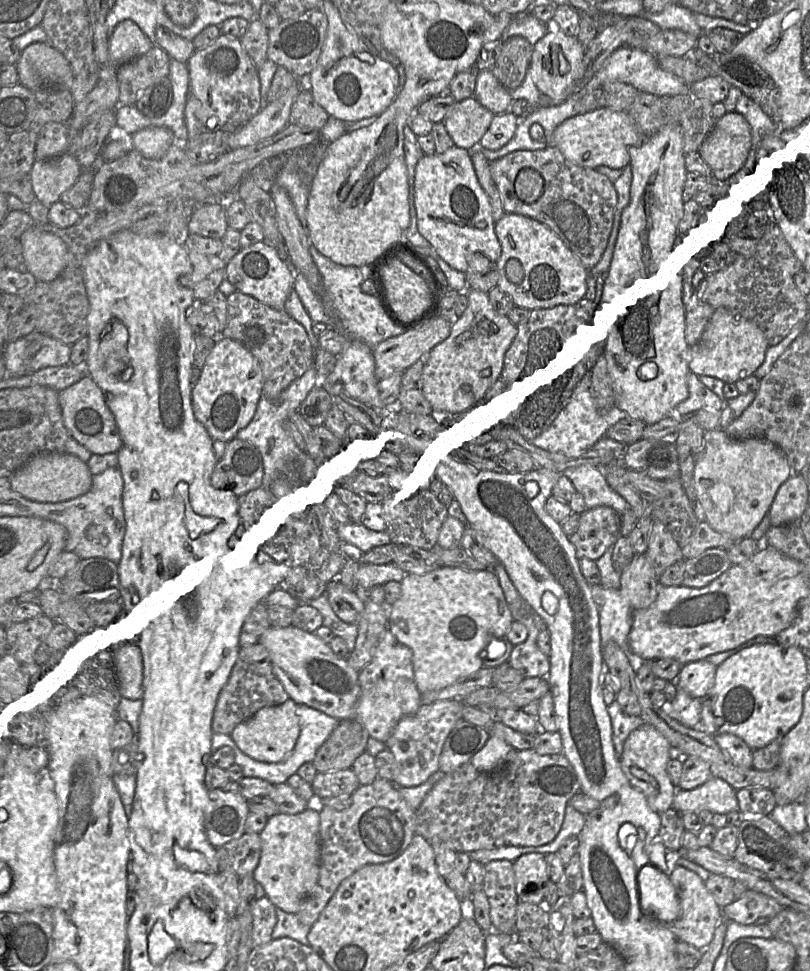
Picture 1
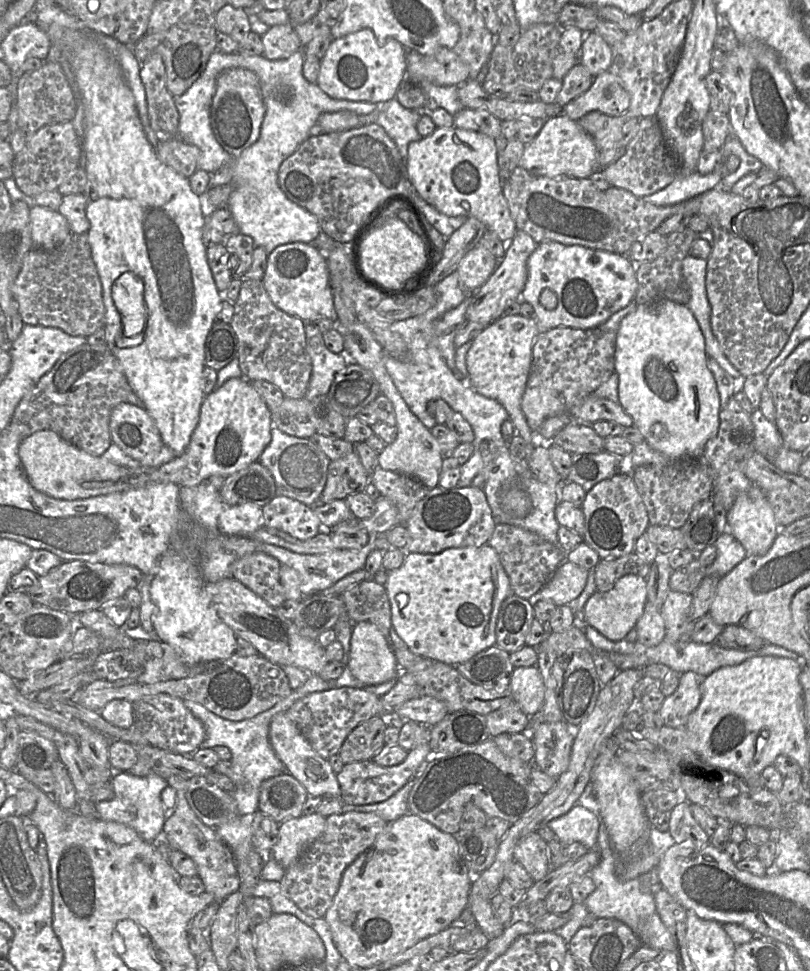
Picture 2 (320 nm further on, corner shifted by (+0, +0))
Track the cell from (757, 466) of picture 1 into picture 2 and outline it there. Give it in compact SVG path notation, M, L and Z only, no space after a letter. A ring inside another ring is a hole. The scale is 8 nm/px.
M755 485L737 496L726 518L728 532L742 544L748 555L766 554L781 531L765 493Z

